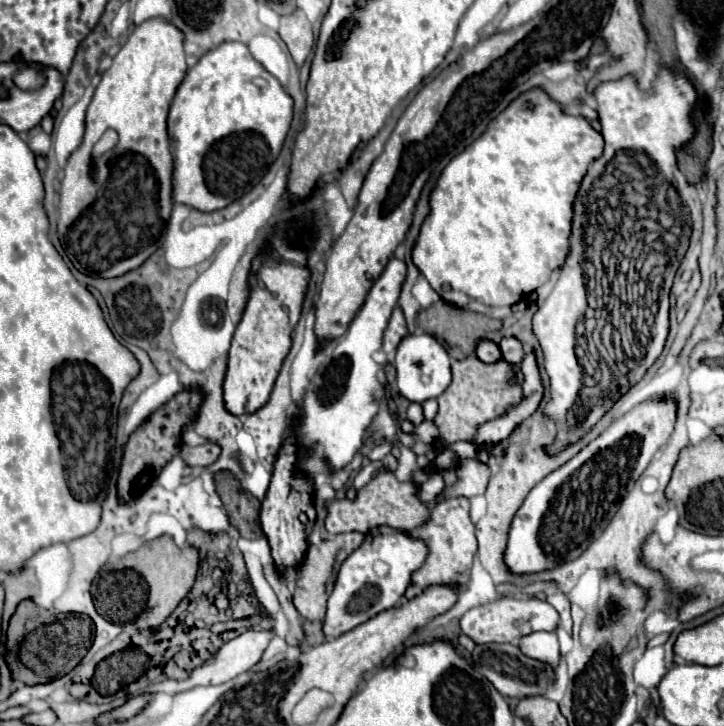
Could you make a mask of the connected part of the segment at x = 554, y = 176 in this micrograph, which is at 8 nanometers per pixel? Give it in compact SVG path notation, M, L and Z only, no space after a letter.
M532 89L524 95L518 96L513 100L498 117L494 117L486 131L474 141L470 143L462 153L458 153L456 157L450 159L450 163L442 169L440 177L436 179L436 187L430 193L430 213L424 219L418 239L414 243L412 249L412 261L414 265L420 269L420 273L426 277L426 281L432 285L432 289L446 301L462 307L468 301L478 301L490 307L502 307L502 305L514 305L518 303L524 295L532 293L536 287L540 287L542 283L546 283L550 279L550 273L562 265L562 259L568 253L568 237L570 237L570 223L572 223L572 203L576 197L576 191L580 187L582 177L588 171L588 165L602 155L604 149L604 141L602 135L592 129L592 125L582 117L582 115L568 115L560 105L556 105L556 101L552 101L552 97L548 97L548 93L544 93L544 89Z

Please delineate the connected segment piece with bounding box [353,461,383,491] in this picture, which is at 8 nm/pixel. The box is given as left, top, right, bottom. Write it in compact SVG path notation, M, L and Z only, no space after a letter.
M370 462L373 464L367 464L366 466L361 468L361 472L359 472L353 481L353 486L358 491L363 488L366 484L368 484L372 478L380 471L383 467L381 462Z

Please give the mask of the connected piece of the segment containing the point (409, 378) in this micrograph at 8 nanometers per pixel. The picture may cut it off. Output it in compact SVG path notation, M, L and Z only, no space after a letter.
M406 335L394 357L394 367L396 367L396 385L400 395L404 395L408 401L414 403L424 403L426 399L438 397L452 381L450 375L450 359L446 349L432 337L432 335Z

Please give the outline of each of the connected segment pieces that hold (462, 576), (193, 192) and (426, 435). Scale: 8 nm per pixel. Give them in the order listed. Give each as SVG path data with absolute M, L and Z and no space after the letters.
M466 497L442 499L436 503L436 507L432 507L430 519L422 527L410 531L412 537L422 539L428 545L430 553L426 557L426 563L412 575L412 583L406 589L408 599L420 595L430 585L452 585L456 591L464 591L468 587L470 569L476 555L474 525L468 517L468 511L470 511L470 503Z
M226 41L202 55L180 83L168 115L168 137L174 147L174 203L188 205L192 209L208 213L224 209L236 199L240 199L244 193L248 193L254 187L254 183L258 183L264 177L266 169L270 167L270 163L274 163L282 149L284 137L292 121L292 105L292 97L250 55L244 43Z
M424 420L415 428L412 436L416 442L422 441L427 444L434 444L439 438L439 431L433 421Z

